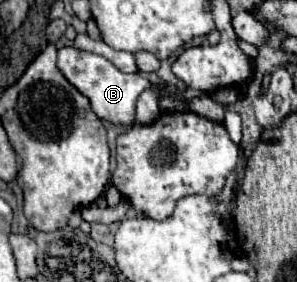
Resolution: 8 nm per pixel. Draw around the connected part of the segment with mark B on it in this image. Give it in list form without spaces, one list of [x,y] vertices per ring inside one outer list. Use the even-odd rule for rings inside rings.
[[[61,47],[59,57],[57,57],[57,67],[59,71],[67,77],[71,85],[75,85],[85,97],[91,101],[91,109],[99,119],[107,119],[111,123],[123,123],[123,125],[133,125],[135,119],[135,103],[137,97],[141,95],[143,89],[151,85],[149,79],[141,77],[139,73],[121,73],[111,61],[107,61],[101,55],[87,53],[75,47]]]

